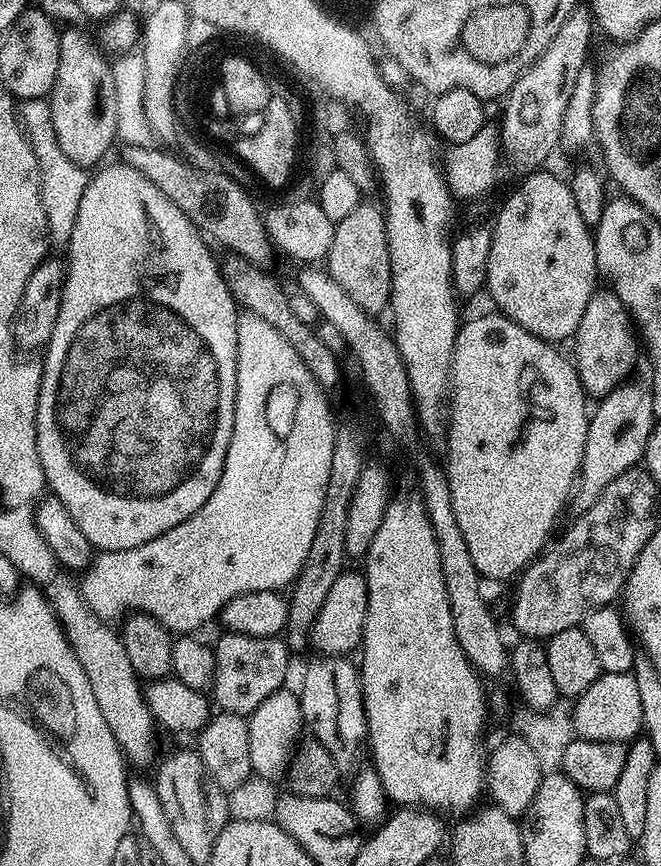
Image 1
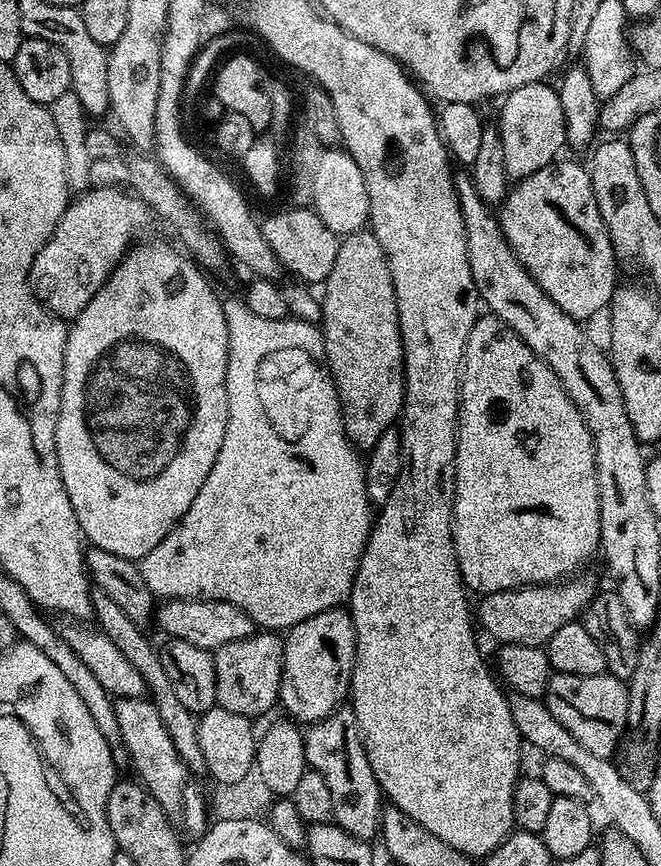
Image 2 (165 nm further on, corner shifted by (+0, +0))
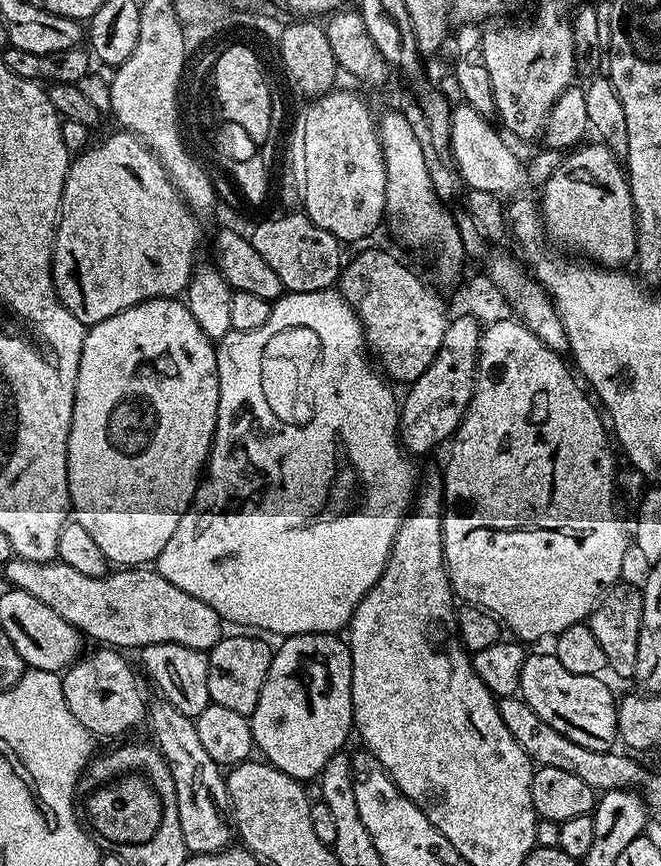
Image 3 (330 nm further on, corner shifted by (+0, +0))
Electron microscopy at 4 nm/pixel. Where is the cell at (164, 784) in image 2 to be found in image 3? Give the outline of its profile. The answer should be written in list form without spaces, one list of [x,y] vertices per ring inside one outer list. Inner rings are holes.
[[[111,646],[97,649],[97,652],[89,651],[63,673],[66,706],[70,706],[70,714],[74,714],[93,737],[120,736],[145,723],[146,695],[136,681],[135,670],[120,657],[123,655],[117,649]]]

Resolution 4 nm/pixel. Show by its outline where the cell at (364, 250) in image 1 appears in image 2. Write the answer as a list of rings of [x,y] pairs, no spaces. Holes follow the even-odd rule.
[[[361,230],[352,232],[343,237],[338,246],[338,258],[334,258],[334,270],[324,279],[322,285],[322,299],[320,300],[320,324],[324,334],[324,358],[328,373],[332,376],[332,381],[336,387],[336,393],[340,399],[340,413],[344,416],[344,434],[352,447],[357,450],[371,450],[374,442],[382,438],[386,429],[393,427],[400,419],[400,411],[404,409],[404,347],[400,337],[400,323],[398,322],[398,306],[396,305],[396,295],[394,294],[394,282],[390,278],[390,266],[386,262],[386,254],[378,242],[378,238],[371,230]]]

